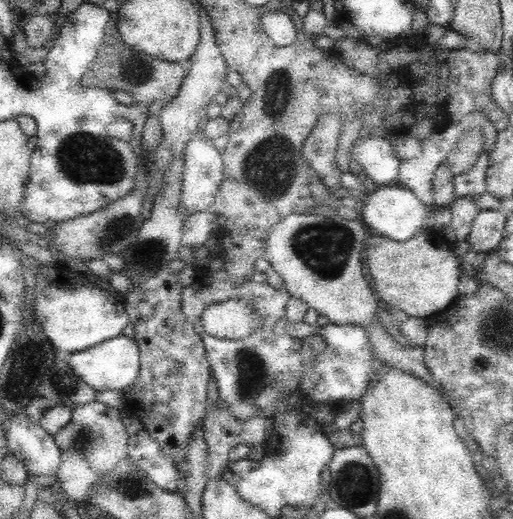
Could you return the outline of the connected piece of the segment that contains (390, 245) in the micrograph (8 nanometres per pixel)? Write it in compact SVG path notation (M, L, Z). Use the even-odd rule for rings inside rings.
M417 229L405 243L389 241L387 237L371 237L365 253L373 277L371 287L383 307L397 306L408 317L427 319L433 311L437 313L437 309L447 307L460 295L458 285L464 274L461 257L453 251L453 245L435 243L429 229Z

